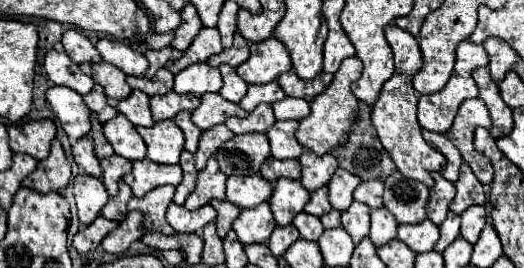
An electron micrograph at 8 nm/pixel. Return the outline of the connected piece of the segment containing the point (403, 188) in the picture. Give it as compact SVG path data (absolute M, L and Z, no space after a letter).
M400 172L384 180L384 206L394 214L398 224L418 224L426 220L428 188L422 182L410 180Z

